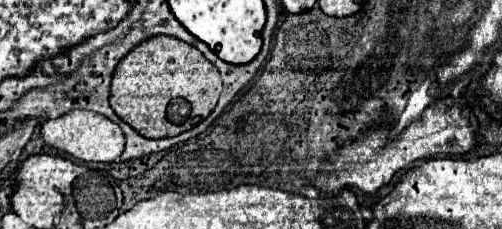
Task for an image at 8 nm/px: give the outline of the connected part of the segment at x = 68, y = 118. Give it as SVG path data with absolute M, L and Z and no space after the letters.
M69 111L67 115L59 119L49 119L41 125L41 137L45 139L47 145L61 149L69 155L73 155L79 161L87 163L111 163L121 157L123 147L125 147L125 137L123 131L117 123L107 119L105 115L93 113L93 111Z

